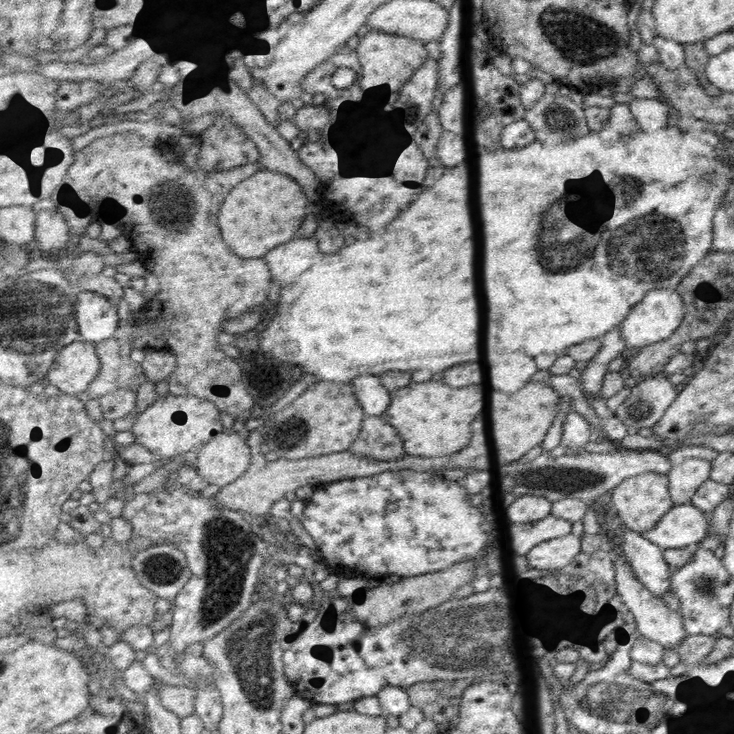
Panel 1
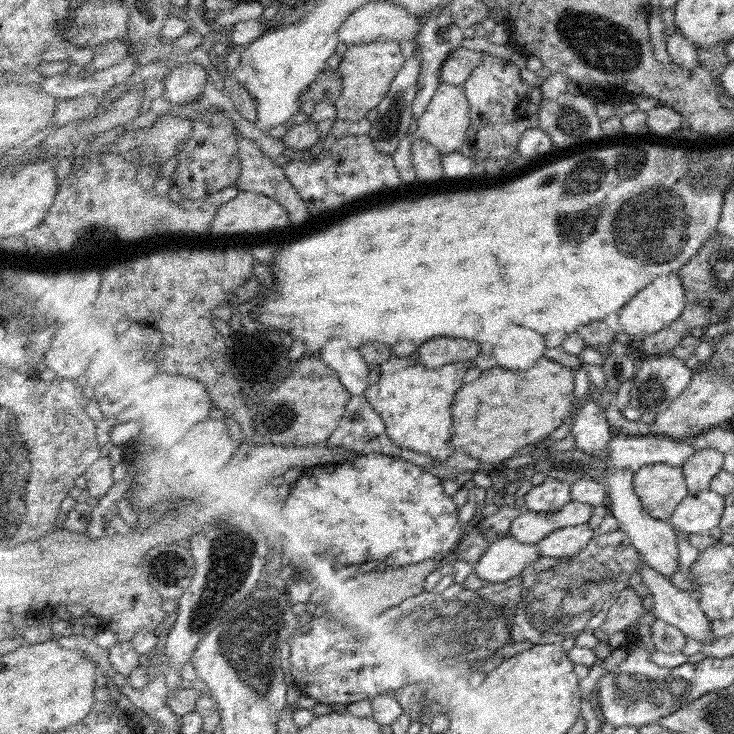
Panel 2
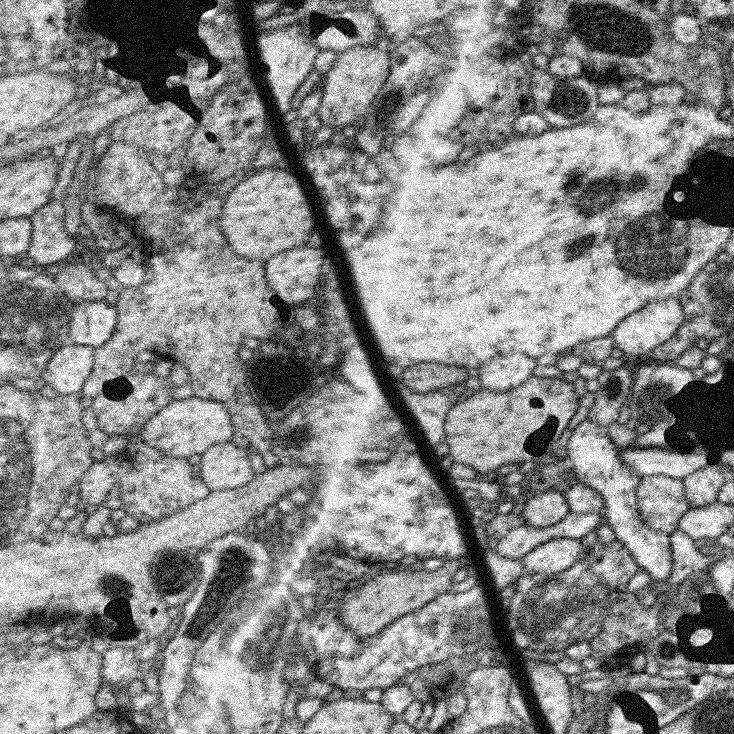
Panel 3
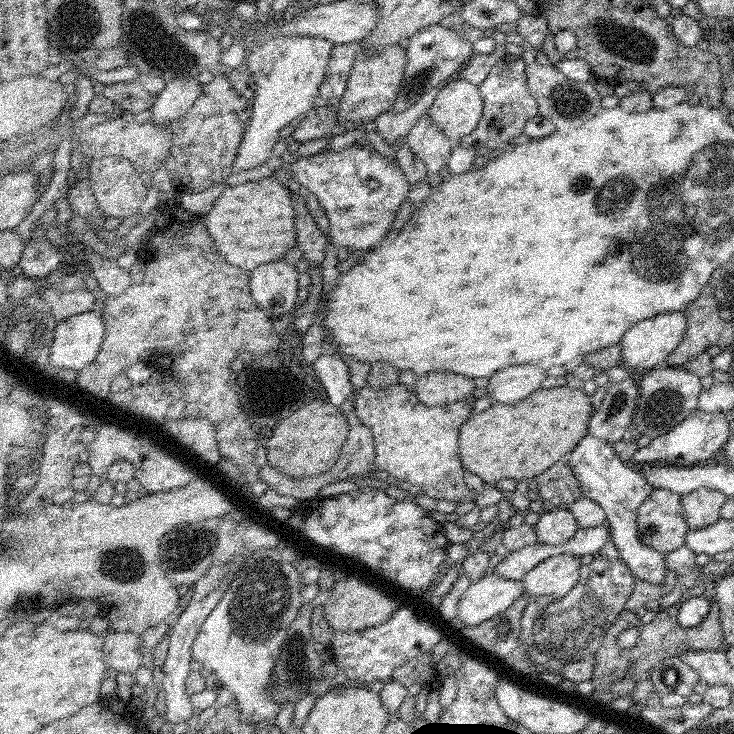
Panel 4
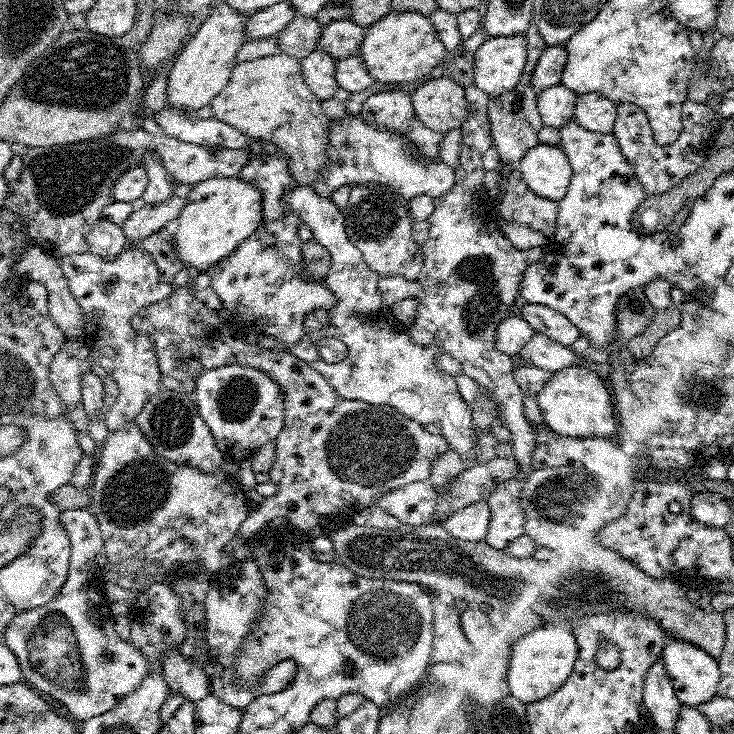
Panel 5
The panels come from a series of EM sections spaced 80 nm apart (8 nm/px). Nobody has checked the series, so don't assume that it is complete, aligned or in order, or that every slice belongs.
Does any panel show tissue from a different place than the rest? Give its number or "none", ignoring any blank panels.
5

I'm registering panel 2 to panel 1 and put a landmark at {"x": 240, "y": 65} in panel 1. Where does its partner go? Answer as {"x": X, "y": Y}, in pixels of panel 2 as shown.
{"x": 225, "y": 80}

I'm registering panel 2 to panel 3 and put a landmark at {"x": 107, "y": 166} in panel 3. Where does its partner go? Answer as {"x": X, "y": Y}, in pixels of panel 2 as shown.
{"x": 96, "y": 184}

